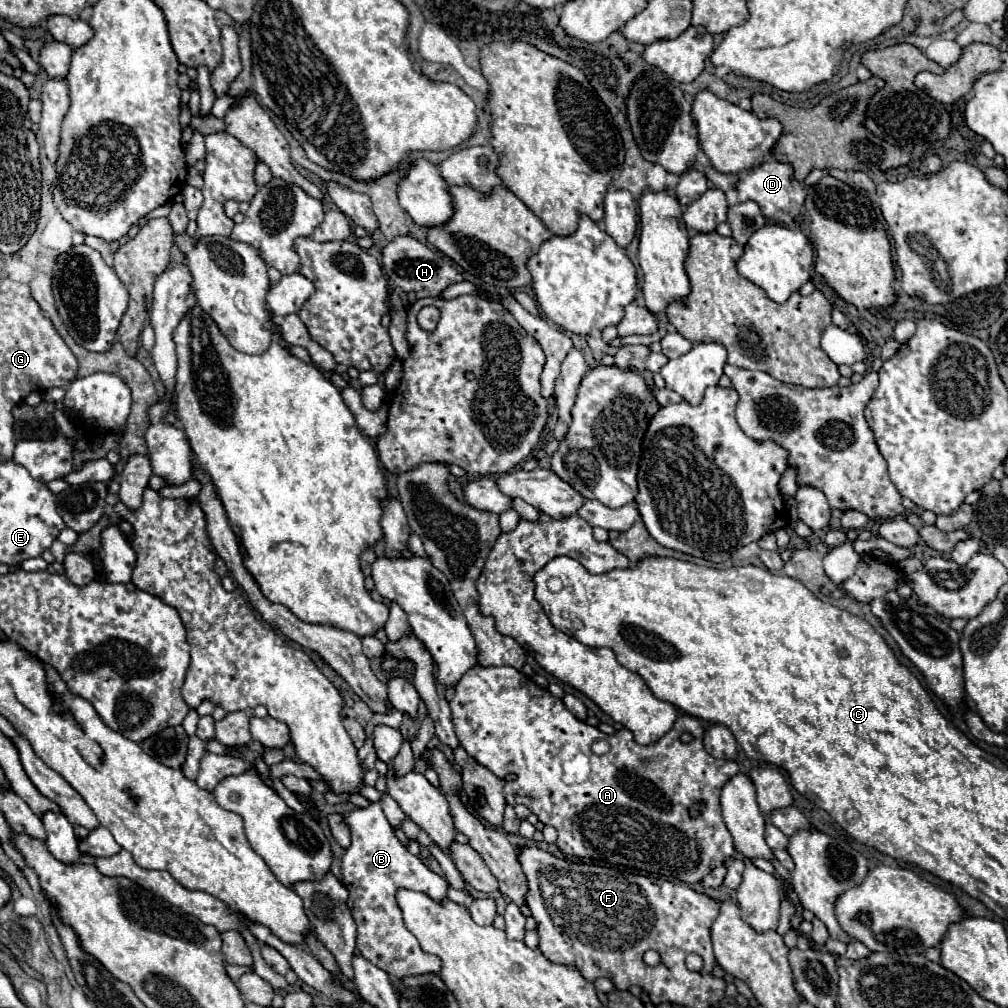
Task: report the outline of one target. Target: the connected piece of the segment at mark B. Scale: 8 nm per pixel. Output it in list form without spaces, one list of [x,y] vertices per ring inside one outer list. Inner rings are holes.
[[[370,802],[368,808],[356,808],[346,814],[346,824],[352,832],[352,844],[346,848],[342,858],[342,878],[344,886],[350,892],[348,908],[358,926],[358,952],[372,962],[374,966],[386,970],[396,978],[420,976],[420,974],[438,974],[440,958],[424,954],[418,938],[408,932],[402,920],[402,912],[396,904],[396,890],[406,888],[426,892],[434,900],[446,898],[448,882],[446,878],[428,870],[416,856],[412,856],[396,838],[392,826],[388,824],[382,804]]]

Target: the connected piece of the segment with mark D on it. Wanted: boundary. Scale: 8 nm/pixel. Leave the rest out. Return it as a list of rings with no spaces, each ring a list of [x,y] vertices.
[[[766,162],[766,164],[760,164],[760,166],[752,166],[750,170],[744,170],[740,172],[740,180],[736,184],[736,192],[738,192],[738,200],[744,202],[744,200],[754,200],[762,214],[778,224],[784,224],[792,218],[796,218],[804,206],[804,188],[802,184],[794,178],[794,172],[792,172],[792,166],[790,164],[784,164],[784,162]]]

